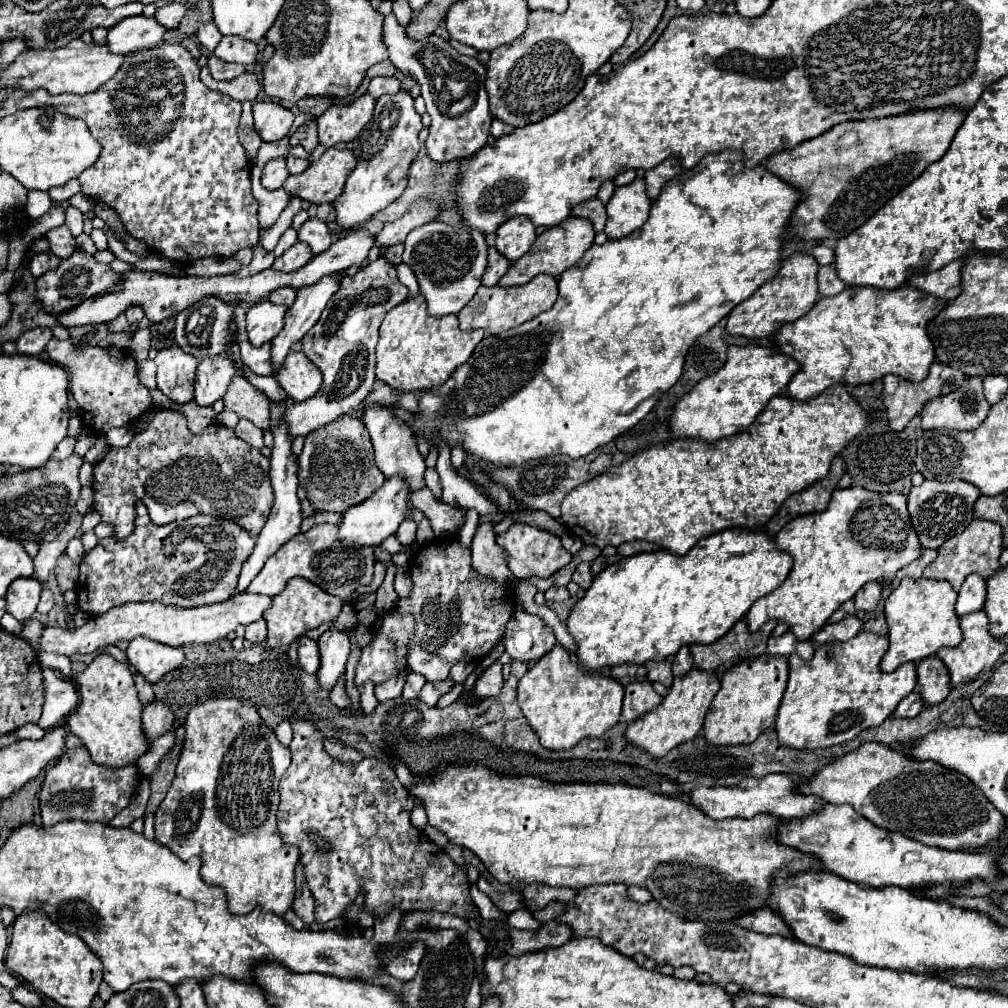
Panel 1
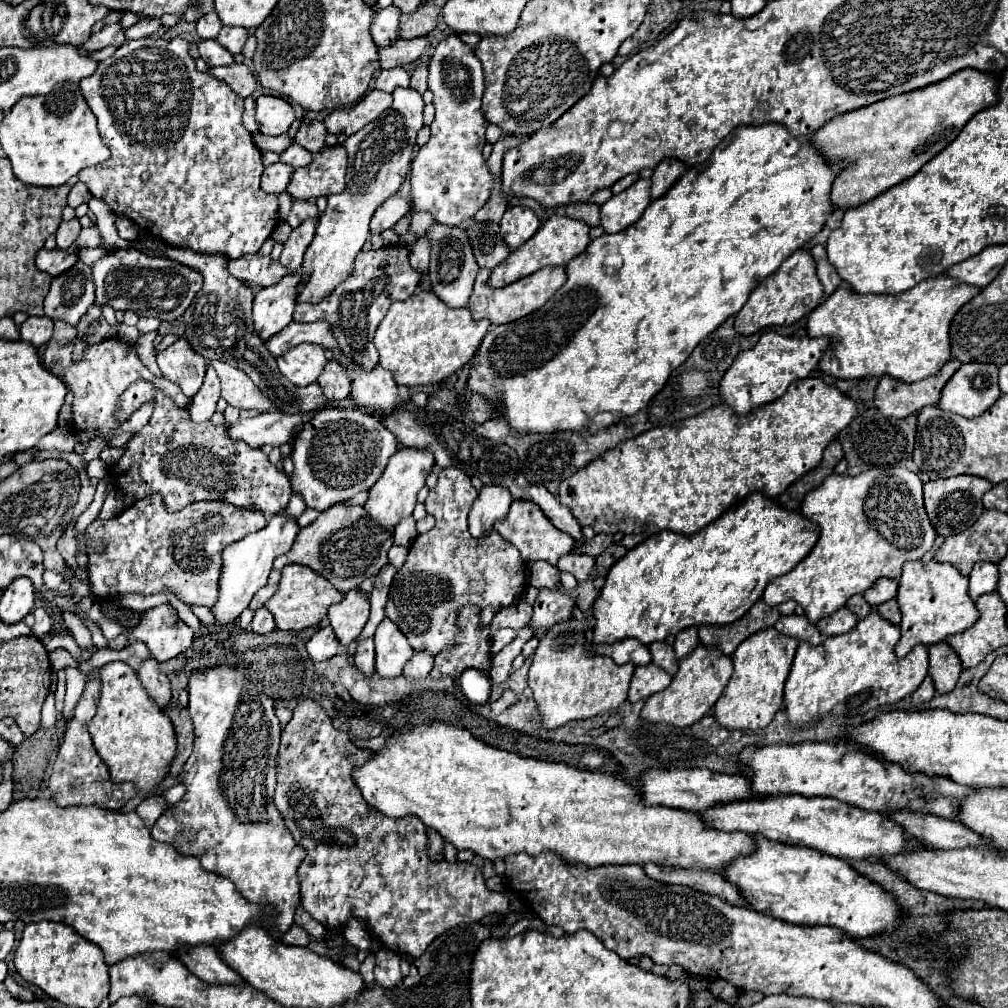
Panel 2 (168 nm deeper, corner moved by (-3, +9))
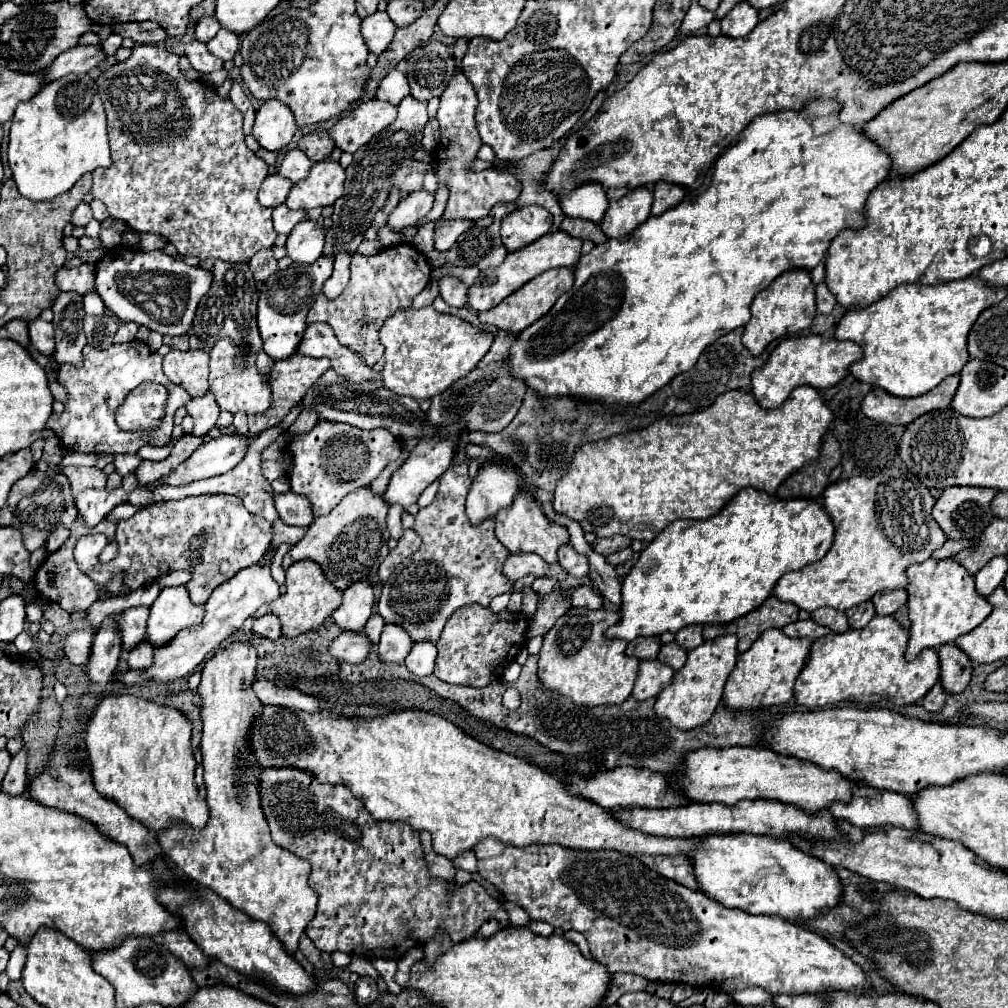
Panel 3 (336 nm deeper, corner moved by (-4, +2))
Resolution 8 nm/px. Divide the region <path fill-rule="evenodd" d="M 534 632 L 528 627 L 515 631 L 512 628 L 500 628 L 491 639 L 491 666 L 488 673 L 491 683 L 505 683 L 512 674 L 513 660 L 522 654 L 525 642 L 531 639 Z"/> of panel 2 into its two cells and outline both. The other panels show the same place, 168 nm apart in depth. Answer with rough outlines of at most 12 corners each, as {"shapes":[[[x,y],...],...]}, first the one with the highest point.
{"shapes":[[[521,628],[513,641],[492,657],[491,683],[505,683],[515,657],[534,634]],[[500,628],[492,635],[493,657],[513,641],[517,631]]]}

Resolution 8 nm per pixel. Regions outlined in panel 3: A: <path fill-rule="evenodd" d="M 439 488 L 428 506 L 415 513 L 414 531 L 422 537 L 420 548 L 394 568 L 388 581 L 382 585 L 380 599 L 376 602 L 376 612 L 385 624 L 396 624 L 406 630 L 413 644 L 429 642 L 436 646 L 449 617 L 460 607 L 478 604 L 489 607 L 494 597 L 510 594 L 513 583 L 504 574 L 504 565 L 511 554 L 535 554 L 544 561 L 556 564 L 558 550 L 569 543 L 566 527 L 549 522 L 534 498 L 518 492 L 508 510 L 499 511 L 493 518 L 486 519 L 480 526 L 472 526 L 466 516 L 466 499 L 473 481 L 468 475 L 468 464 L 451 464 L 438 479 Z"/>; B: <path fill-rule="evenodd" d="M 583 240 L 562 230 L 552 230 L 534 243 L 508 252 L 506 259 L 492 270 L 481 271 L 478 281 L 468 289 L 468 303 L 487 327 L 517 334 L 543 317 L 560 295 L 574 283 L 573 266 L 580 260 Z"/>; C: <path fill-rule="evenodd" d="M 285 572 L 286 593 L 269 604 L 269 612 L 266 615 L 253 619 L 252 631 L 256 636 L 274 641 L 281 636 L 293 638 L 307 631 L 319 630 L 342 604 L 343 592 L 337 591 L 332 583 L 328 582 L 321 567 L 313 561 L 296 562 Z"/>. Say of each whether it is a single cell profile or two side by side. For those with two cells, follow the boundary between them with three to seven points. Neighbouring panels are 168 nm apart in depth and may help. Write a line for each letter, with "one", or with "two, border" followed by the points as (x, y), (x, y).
A: two, border (493, 518), (495, 536), (510, 554)
B: two, border (572, 269), (564, 266), (547, 268), (495, 305), (477, 313)
C: two, border (269, 612), (279, 621), (281, 635)

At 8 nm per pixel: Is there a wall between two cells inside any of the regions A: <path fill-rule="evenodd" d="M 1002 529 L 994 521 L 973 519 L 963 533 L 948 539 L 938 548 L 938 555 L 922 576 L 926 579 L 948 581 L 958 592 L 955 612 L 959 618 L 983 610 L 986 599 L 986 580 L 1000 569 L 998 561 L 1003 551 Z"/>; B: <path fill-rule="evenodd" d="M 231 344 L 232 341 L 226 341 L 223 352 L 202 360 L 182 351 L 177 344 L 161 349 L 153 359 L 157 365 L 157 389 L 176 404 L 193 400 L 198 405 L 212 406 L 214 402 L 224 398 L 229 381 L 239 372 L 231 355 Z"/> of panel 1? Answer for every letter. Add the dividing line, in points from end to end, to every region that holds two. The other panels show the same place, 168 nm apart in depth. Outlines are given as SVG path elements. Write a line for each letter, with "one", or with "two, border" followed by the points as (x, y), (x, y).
A: two, border (985, 580), (973, 573), (962, 583), (957, 591)
B: two, border (199, 360), (193, 379), (193, 400)

